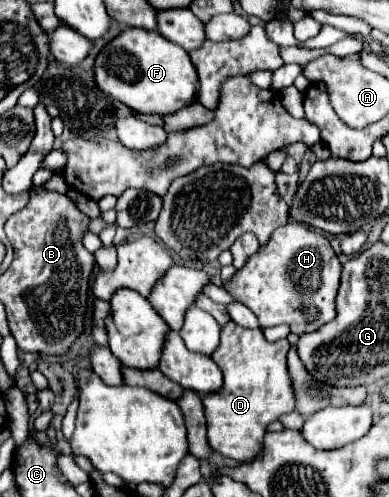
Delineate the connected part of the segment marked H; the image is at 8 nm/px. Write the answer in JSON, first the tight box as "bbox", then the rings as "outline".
{"bbox":[222,222,342,334],"outline":[[[288,222],[274,230],[268,244],[260,246],[222,286],[236,302],[254,312],[260,328],[288,324],[294,334],[304,334],[318,330],[336,316],[334,298],[340,284],[340,270],[342,264],[320,230],[300,226],[300,222]]]}

